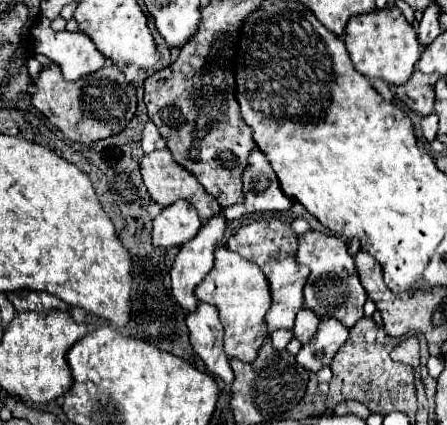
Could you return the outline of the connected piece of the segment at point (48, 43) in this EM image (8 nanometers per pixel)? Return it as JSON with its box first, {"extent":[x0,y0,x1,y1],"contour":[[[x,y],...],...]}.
{"extent":[32,17,106,81],"contour":[[[46,17],[32,29],[34,51],[46,55],[52,63],[60,65],[66,81],[78,81],[104,67],[106,57],[96,49],[88,35],[76,31],[52,31]]]}

